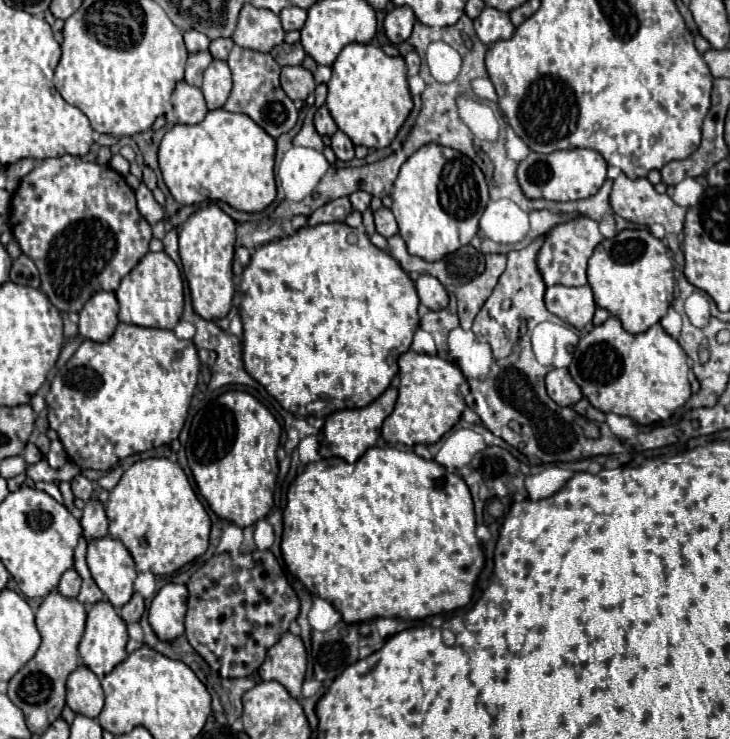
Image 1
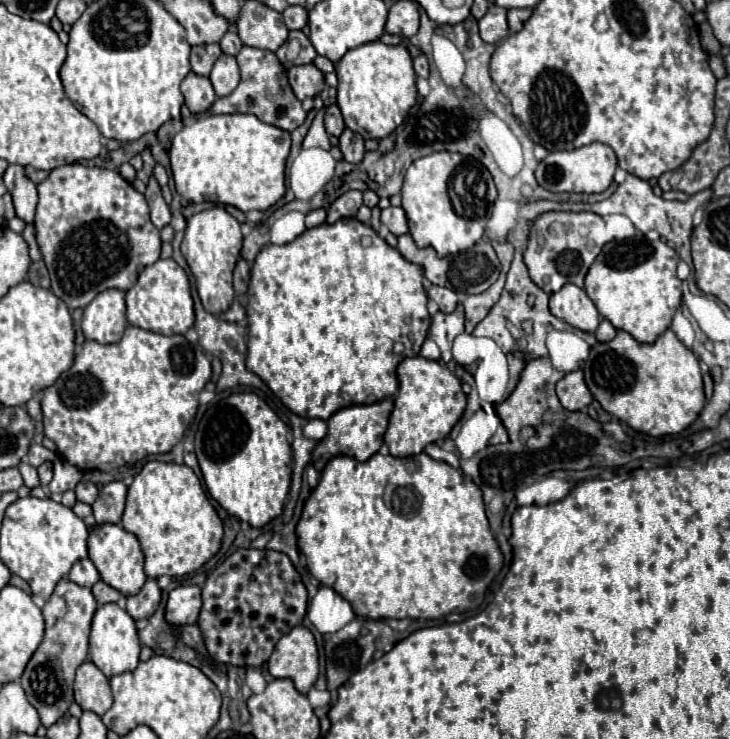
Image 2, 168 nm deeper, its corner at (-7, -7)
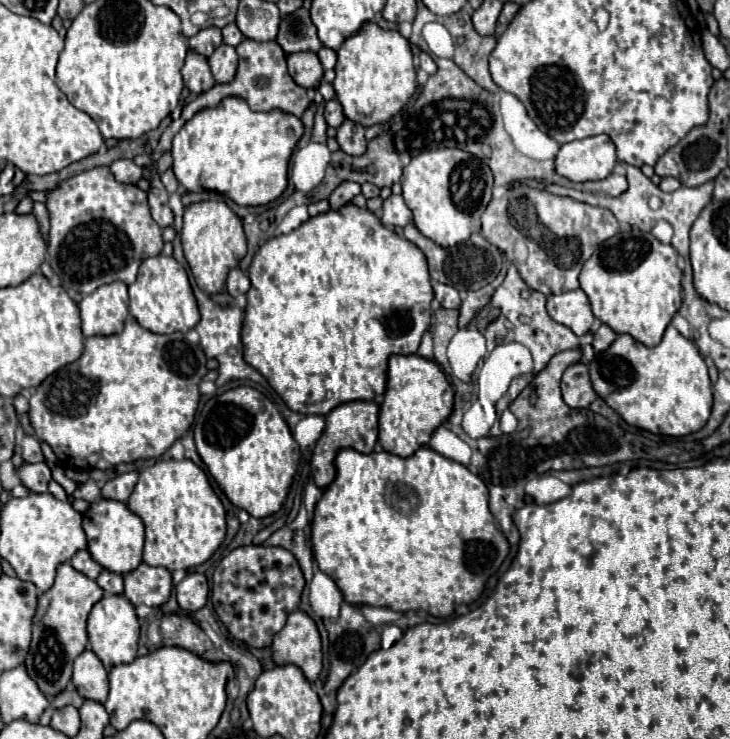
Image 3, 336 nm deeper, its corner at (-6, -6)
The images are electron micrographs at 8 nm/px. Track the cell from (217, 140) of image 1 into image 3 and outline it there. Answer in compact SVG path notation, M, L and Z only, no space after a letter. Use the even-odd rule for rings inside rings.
M225 98L217 108L197 112L173 138L173 172L187 192L213 190L221 192L239 206L263 206L273 202L287 188L287 166L297 140L303 134L303 124L281 110L255 112L241 98Z

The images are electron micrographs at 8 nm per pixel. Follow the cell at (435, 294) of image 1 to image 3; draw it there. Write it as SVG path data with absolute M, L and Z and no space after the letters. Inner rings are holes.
M431 282L433 284L433 292L435 292L435 298L439 300L439 304L443 308L459 308L461 300L459 300L459 292L453 288L453 286L447 286L447 284L441 284L441 282Z

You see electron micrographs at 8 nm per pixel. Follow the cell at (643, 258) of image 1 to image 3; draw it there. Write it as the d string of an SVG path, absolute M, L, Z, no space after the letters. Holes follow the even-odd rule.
M619 232L617 236L603 242L603 246L599 246L595 254L583 264L579 282L581 290L591 302L595 318L611 326L611 330L615 330L617 334L631 334L645 346L657 346L661 342L665 328L681 306L681 270L677 268L677 252L671 244L659 242L649 232Z

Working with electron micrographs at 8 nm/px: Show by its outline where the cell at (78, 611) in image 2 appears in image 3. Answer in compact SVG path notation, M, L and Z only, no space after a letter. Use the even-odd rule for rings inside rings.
M63 564L57 570L55 584L39 598L37 614L33 618L33 640L29 648L29 656L25 658L27 674L35 680L39 690L53 700L59 692L63 692L71 680L73 660L87 646L87 616L95 602L99 602L103 590L99 590L97 582L79 574L71 564Z

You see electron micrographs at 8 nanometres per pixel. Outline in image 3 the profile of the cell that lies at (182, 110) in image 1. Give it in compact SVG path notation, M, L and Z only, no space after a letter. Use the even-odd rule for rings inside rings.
M187 52L181 74L183 74L183 82L191 94L203 94L215 86L207 60L195 52Z

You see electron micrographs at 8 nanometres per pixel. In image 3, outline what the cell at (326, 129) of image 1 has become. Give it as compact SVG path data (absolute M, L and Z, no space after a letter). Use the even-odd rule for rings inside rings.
M333 98L333 100L329 100L329 102L325 104L325 120L327 120L327 124L333 126L333 128L339 128L339 126L343 124L345 114L343 114L343 110L341 110L339 100Z

